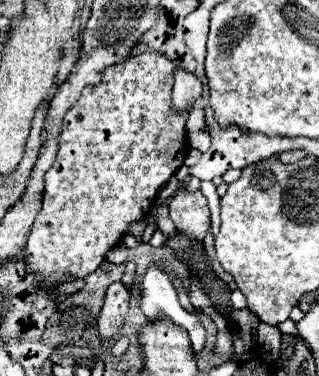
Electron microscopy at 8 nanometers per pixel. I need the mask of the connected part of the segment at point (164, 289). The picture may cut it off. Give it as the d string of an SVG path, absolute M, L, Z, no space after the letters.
M150 266L142 284L140 284L140 308L150 320L168 318L172 324L184 328L190 336L194 352L200 352L204 346L204 328L192 312L188 312L180 300L172 280L156 266Z

